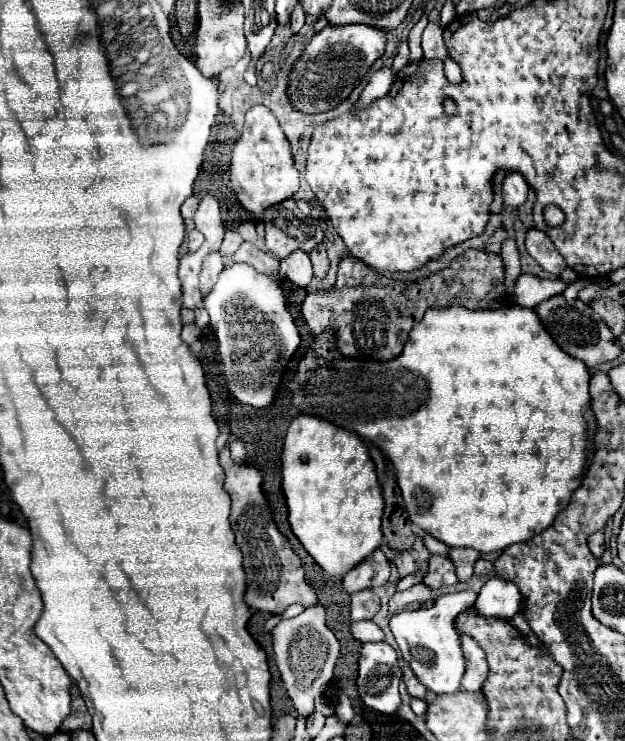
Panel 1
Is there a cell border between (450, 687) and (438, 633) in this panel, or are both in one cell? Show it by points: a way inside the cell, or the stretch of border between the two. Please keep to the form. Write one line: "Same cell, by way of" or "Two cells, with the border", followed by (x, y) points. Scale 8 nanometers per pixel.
Same cell, by way of (452, 682), (438, 647)

